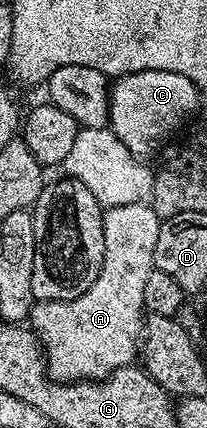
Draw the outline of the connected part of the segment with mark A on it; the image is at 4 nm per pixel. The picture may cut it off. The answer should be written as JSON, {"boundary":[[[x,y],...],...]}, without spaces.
{"boundary":[[[146,202],[111,206],[102,215],[104,224],[104,264],[100,276],[76,300],[63,302],[39,302],[28,319],[46,355],[46,368],[55,382],[80,382],[101,380],[112,372],[131,365],[139,357],[140,339],[144,333],[144,287],[148,276],[155,270],[154,253],[156,236],[160,236],[163,219]]]}

